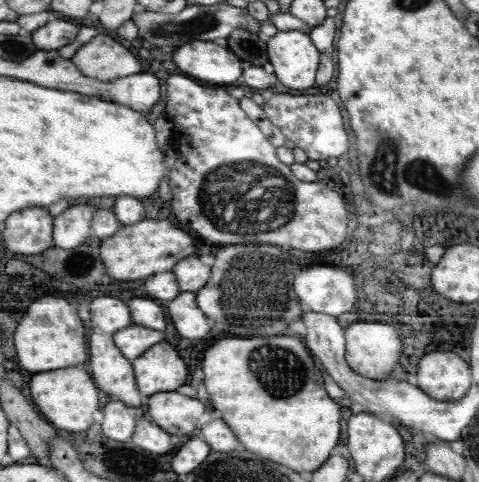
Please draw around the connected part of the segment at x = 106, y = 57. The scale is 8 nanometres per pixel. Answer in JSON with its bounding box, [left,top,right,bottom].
[73,34,143,82]

